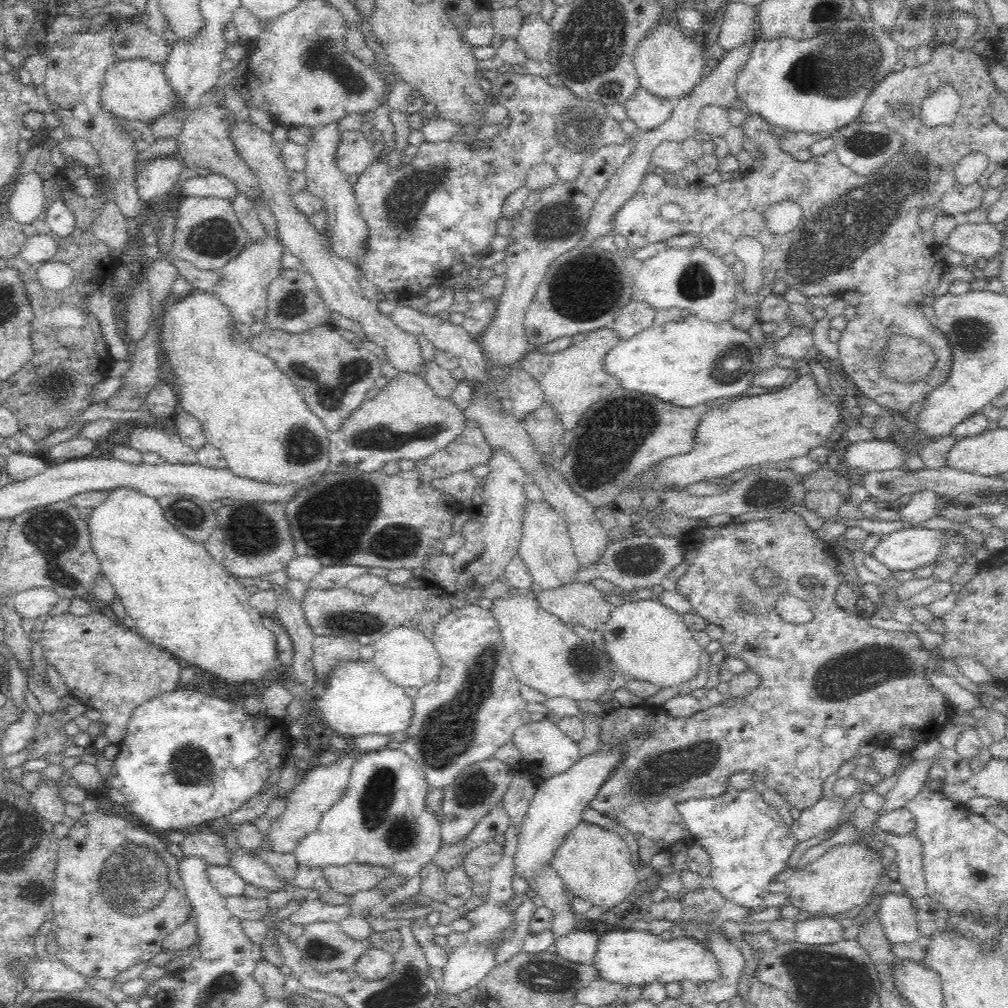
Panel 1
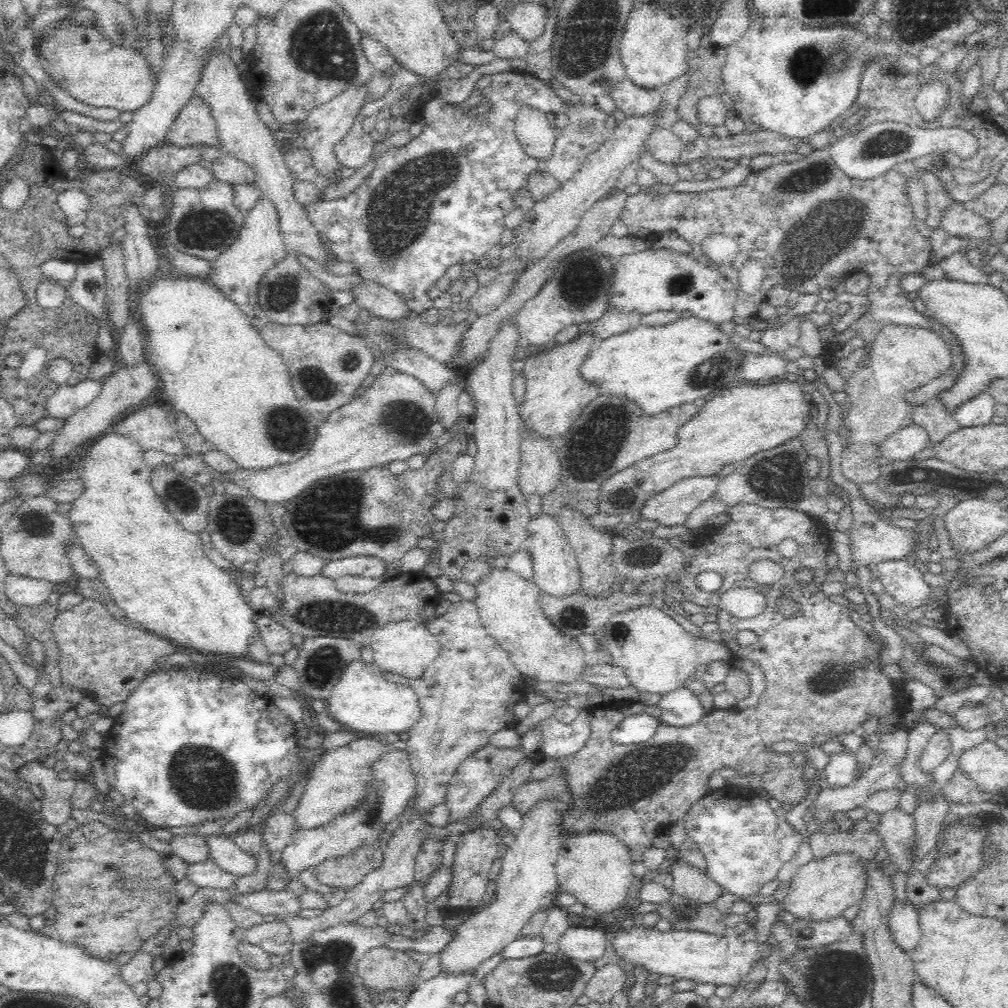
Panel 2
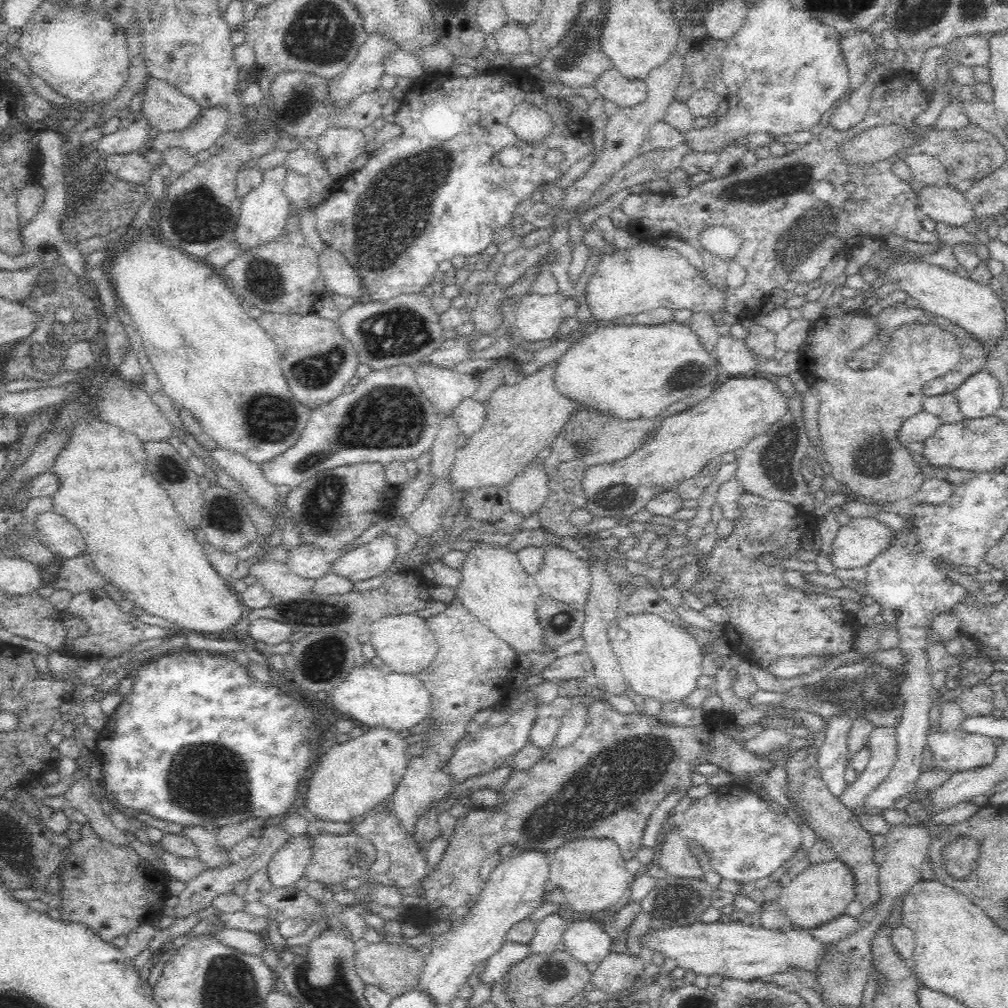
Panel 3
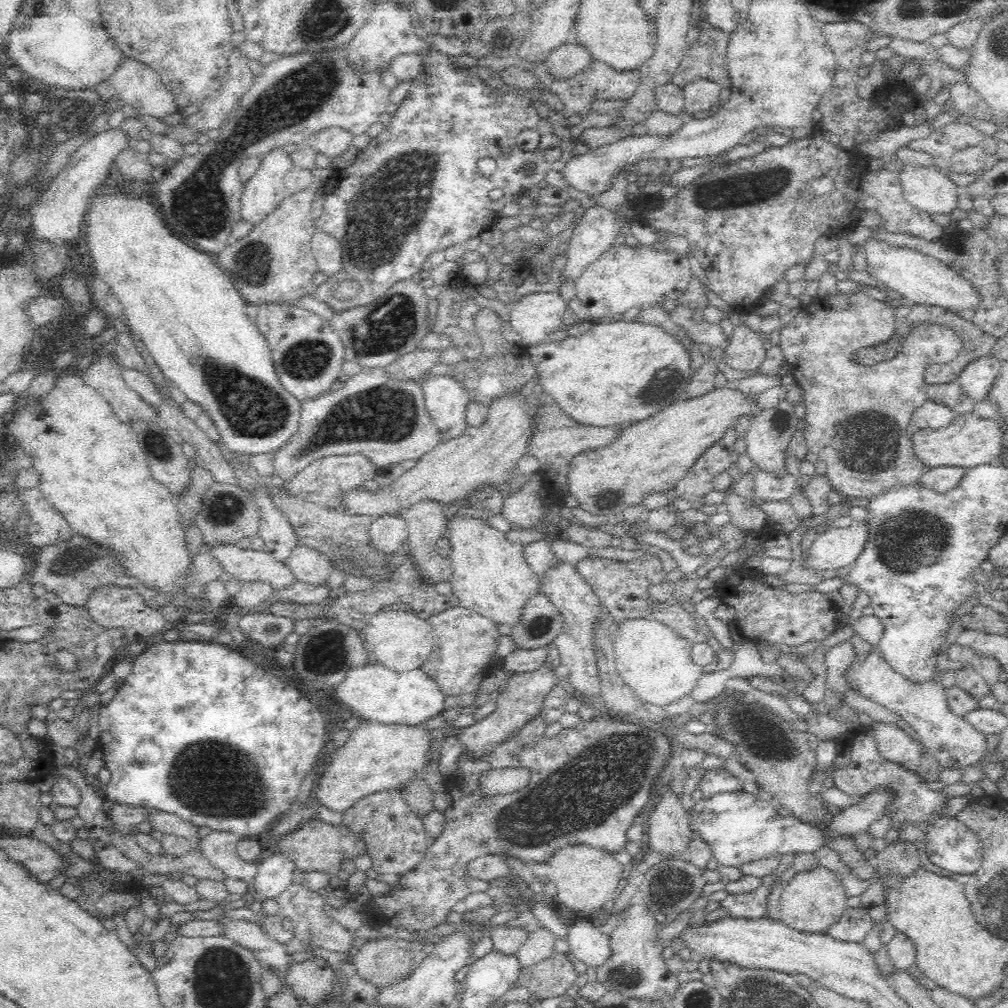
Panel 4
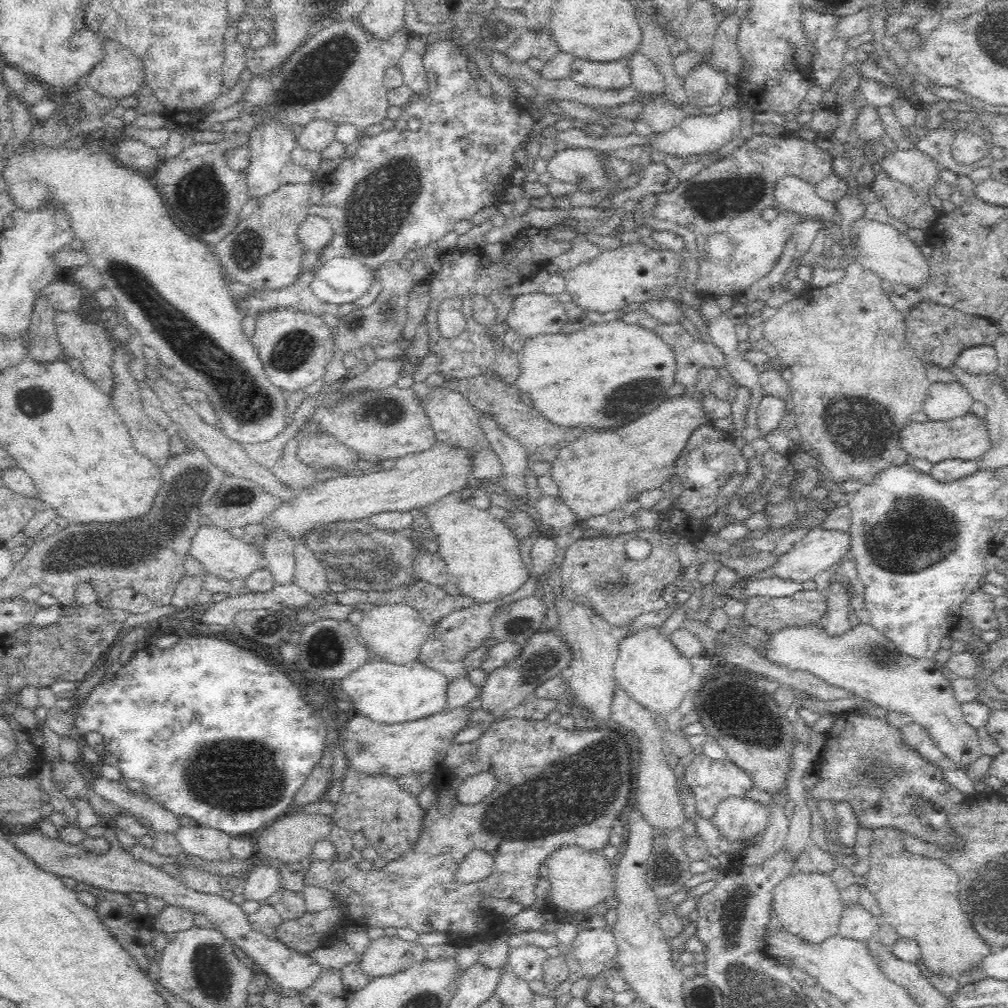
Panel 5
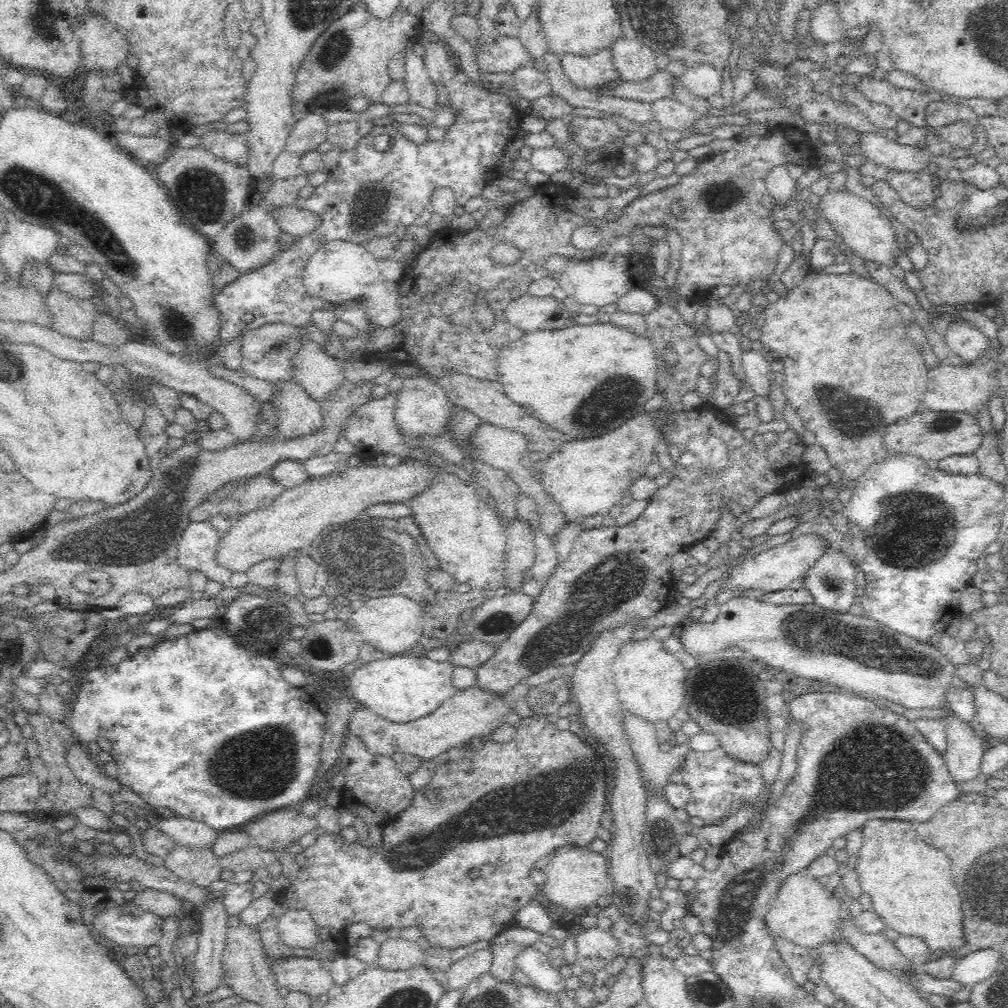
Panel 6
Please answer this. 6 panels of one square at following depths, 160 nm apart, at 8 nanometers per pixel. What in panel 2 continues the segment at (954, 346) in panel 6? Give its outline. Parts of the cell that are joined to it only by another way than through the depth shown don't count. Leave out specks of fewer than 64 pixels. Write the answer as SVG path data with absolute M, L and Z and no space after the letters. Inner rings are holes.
M983 390L961 402L955 408L953 415L960 427L985 425L992 420L997 406L996 399L990 392Z

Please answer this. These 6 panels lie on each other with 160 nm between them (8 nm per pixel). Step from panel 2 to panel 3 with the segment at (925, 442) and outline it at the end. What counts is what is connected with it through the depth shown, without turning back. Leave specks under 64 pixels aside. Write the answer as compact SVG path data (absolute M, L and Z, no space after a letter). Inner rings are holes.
M922 410L903 422L898 430L898 439L904 447L912 442L923 442L925 438L934 434L940 425L942 421L936 413Z

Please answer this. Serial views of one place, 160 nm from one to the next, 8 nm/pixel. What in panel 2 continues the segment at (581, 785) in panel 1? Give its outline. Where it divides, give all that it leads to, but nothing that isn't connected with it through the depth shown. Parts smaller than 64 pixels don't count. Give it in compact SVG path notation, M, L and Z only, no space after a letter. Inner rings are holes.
M547 801L523 816L523 826L516 834L515 841L507 846L500 872L491 887L489 895L492 900L489 902L488 898L488 904L478 914L472 914L458 924L454 928L452 940L438 953L441 974L460 976L475 971L488 958L500 954L507 944L516 940L521 928L533 914L553 906L554 897L559 891L555 864L566 838L559 828L562 810L562 803Z

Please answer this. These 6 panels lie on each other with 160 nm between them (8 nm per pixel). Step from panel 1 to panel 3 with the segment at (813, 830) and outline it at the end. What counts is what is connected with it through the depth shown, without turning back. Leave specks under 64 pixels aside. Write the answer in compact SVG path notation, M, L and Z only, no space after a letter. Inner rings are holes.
M876 726L868 740L870 760L860 776L839 796L840 803L851 811L858 809L867 796L884 780L897 761L898 743L895 728Z

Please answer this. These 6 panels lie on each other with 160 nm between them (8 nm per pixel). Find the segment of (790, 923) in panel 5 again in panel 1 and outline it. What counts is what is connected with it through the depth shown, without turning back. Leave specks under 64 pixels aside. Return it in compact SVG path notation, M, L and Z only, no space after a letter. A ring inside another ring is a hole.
M850 842L830 848L806 866L782 871L774 881L784 882L789 891L789 904L798 912L830 917L869 901L872 891L882 878L884 864L882 853L872 852L863 844Z

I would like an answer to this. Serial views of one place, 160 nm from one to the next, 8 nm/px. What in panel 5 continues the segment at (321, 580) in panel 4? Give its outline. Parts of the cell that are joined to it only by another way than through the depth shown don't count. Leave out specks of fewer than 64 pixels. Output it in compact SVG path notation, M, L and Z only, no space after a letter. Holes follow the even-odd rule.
M302 543L296 544L293 549L295 558L293 582L313 597L322 595L327 590L329 580L318 557Z

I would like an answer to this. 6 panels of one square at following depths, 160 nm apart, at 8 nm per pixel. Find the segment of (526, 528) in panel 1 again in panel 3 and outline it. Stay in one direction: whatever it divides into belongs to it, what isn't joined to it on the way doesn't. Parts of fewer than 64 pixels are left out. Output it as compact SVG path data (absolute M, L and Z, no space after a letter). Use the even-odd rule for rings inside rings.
M553 543L542 546L544 549L544 562L540 572L534 575L536 586L542 595L548 595L550 598L567 604L569 608L577 612L585 612L586 598L590 592L590 566L589 564L577 557L574 552Z

